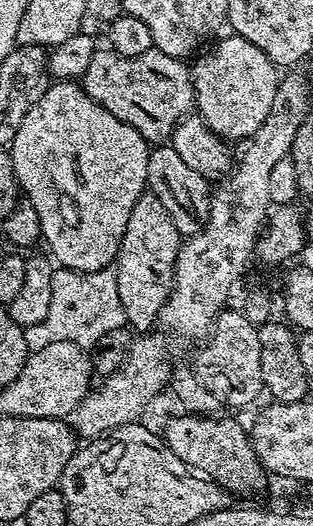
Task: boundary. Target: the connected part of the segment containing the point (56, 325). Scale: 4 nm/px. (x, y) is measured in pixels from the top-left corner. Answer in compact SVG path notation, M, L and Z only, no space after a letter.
M57 266L52 272L50 309L38 325L24 328L29 352L46 349L54 341L70 341L79 347L91 349L106 333L125 326L122 301L118 299L118 281L115 270L72 271Z

